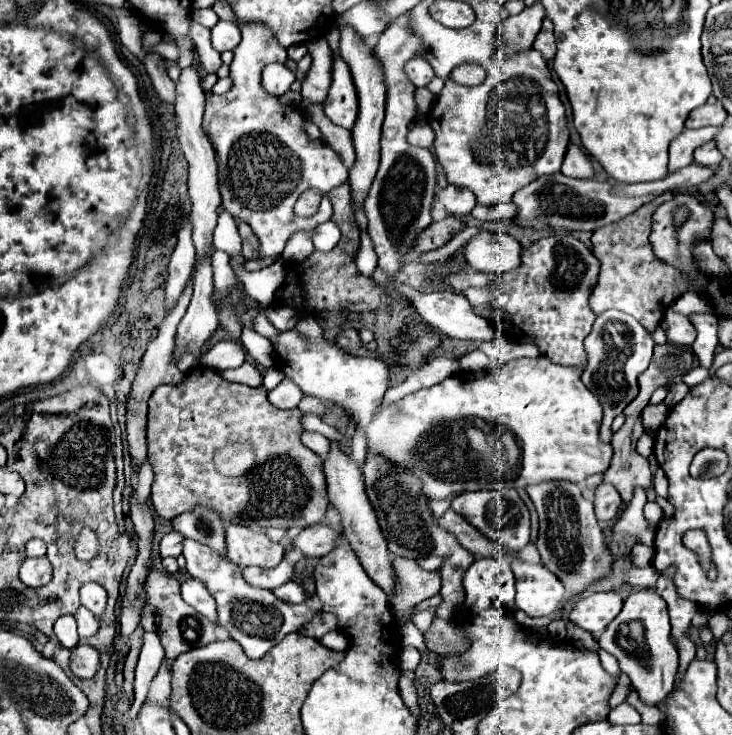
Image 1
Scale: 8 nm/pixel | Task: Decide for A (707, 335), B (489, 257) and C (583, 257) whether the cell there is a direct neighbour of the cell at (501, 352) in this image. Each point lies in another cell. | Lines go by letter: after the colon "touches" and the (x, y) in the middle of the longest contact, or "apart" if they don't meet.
A: apart
B: apart
C: touches (537, 347)

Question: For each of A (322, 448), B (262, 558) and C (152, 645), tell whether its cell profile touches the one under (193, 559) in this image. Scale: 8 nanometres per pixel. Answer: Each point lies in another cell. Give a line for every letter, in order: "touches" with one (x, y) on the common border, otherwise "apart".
A: apart
B: touches (233, 562)
C: apart

